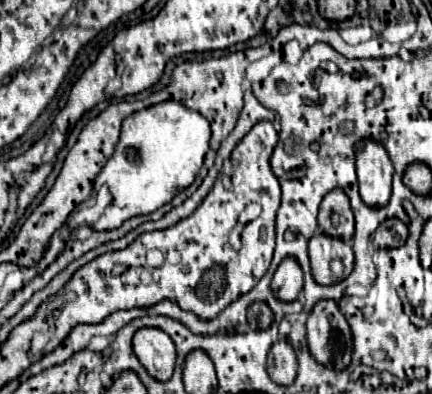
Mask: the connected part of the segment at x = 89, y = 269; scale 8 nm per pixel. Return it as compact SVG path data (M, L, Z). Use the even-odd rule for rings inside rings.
M270 121L256 123L252 127L252 131L234 147L234 151L230 153L230 161L224 161L224 163L234 163L234 173L232 173L234 177L230 177L232 189L226 189L224 187L222 175L220 175L216 179L212 191L208 193L208 197L202 201L202 205L190 217L178 221L170 229L142 233L126 249L104 253L104 255L96 257L94 261L90 261L88 265L84 265L82 269L78 269L74 273L74 277L66 285L68 287L68 293L74 293L76 295L76 301L74 303L68 303L64 309L60 309L60 311L54 313L56 331L54 331L54 337L52 337L52 349L58 347L76 325L80 325L80 323L102 323L110 313L114 313L118 309L134 309L134 307L144 307L146 309L146 307L152 307L152 305L156 305L156 303L160 303L164 299L170 299L170 301L178 303L180 309L192 311L200 319L208 321L208 319L216 317L220 311L224 311L232 301L236 301L236 297L248 293L264 277L264 273L268 271L268 265L270 265L272 253L274 253L274 237L276 237L274 225L276 225L276 211L280 207L280 183L278 183L278 179L274 177L274 173L270 169L270 157L272 157L272 151L276 147L276 143L278 143L278 137L276 135L278 135L278 131L274 129L274 125ZM248 203L260 203L262 205L262 213L260 213L260 217L256 217L254 221L250 221L248 227L244 227L244 233L242 233L244 247L238 253L234 253L226 245L226 235L236 225L240 211ZM152 247L160 249L164 255L170 249L178 251L180 253L180 263L172 265L172 263L166 261L162 267L152 269L152 283L150 285L144 285L140 281L140 275L148 267L146 265L146 251L150 251Z

